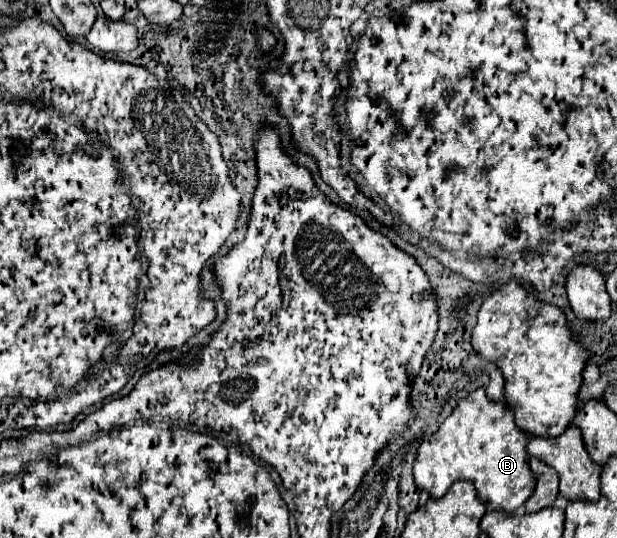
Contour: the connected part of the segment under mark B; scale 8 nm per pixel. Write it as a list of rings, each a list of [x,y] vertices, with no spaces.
[[[476,389],[462,399],[438,431],[420,443],[414,479],[416,487],[428,491],[432,499],[440,499],[456,481],[470,481],[482,503],[504,513],[514,513],[532,495],[536,483],[528,467],[524,431],[516,427],[514,415],[506,409],[506,403],[492,403],[484,389]]]

